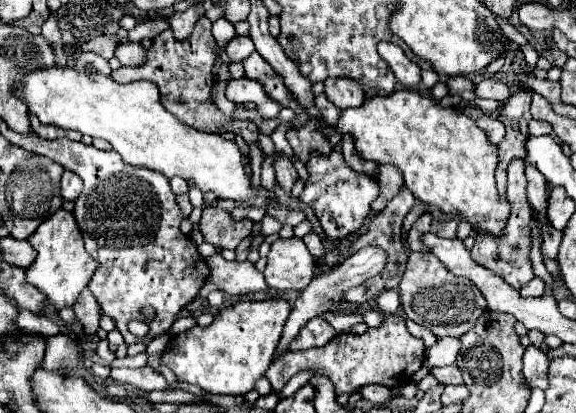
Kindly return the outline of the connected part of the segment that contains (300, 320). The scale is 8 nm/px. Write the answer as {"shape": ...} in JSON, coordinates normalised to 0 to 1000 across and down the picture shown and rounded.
{"shape":[[[639,596],[635,605],[625,605],[625,610],[618,610],[615,620],[608,620],[594,644],[580,649],[573,663],[545,668],[545,678],[538,683],[538,692],[535,692],[535,697],[521,712],[521,722],[514,726],[510,751],[507,751],[507,760],[500,765],[497,785],[493,785],[493,809],[490,809],[490,818],[486,818],[486,828],[483,828],[483,843],[479,843],[479,852],[476,852],[476,872],[486,867],[486,862],[493,862],[493,857],[500,852],[500,838],[503,838],[500,828],[524,799],[524,789],[531,789],[531,780],[535,780],[538,770],[552,765],[556,755],[573,751],[573,741],[566,741],[566,731],[587,731],[587,726],[594,726],[594,707],[601,707],[608,692],[628,688],[628,678],[635,678],[635,673],[646,673],[649,663],[656,663],[656,659],[663,654],[667,639],[670,639],[670,610]]]}

